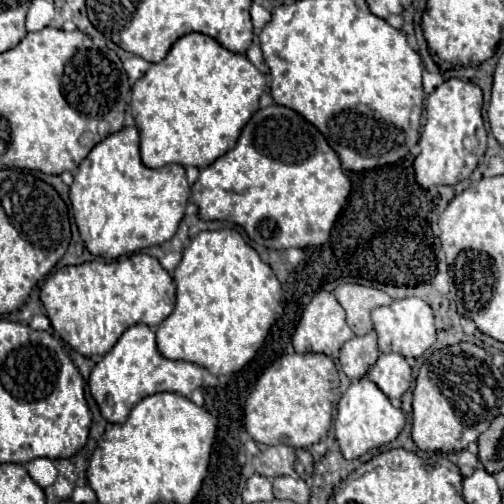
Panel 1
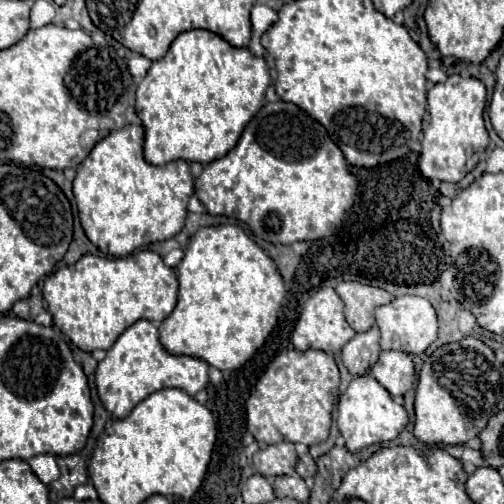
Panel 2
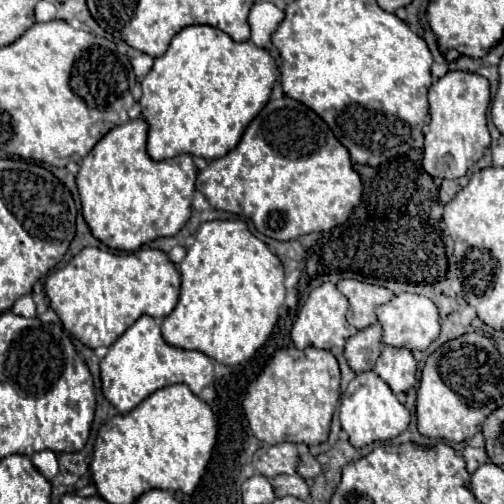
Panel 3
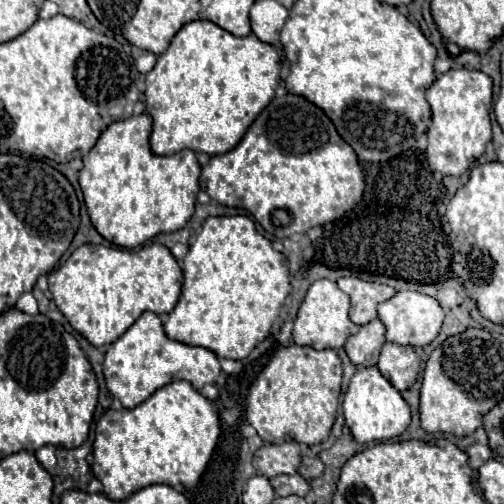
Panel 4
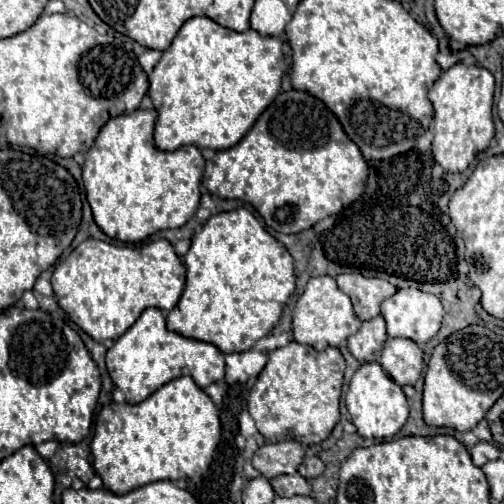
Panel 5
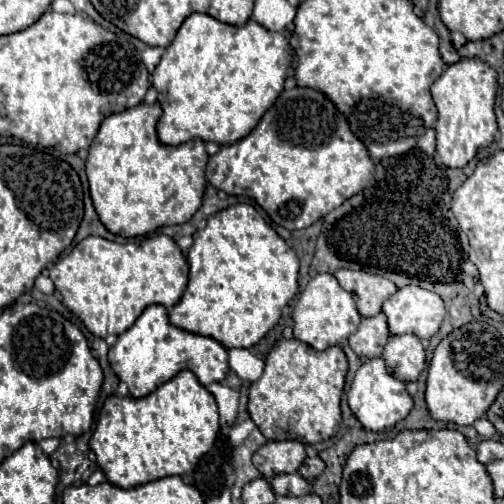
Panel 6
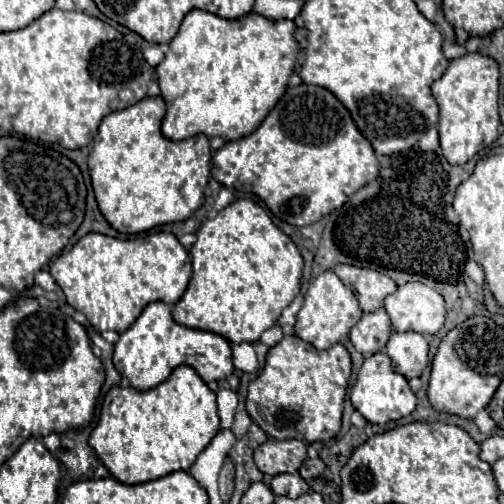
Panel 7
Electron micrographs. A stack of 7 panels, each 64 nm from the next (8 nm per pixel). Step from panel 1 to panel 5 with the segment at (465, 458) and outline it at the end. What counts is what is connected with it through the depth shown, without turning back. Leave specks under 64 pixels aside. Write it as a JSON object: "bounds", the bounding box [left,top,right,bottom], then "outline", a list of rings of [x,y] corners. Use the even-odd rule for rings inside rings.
{"bounds":[470,442,500,466],"outline":[[[478,442],[478,444],[470,450],[470,454],[472,454],[472,462],[474,462],[476,466],[484,466],[486,462],[500,458],[500,448],[494,446],[494,444],[490,444],[490,442]]]}

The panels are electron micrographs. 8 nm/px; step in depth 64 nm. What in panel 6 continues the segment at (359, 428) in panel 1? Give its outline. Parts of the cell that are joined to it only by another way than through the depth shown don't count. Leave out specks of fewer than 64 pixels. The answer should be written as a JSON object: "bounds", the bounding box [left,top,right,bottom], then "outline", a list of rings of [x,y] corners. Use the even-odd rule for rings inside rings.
{"bounds":[348,358,414,432],"outline":[[[372,358],[358,368],[358,372],[354,376],[354,382],[348,390],[348,404],[350,404],[352,414],[360,420],[360,424],[366,430],[380,432],[380,430],[394,428],[400,420],[404,420],[412,410],[414,400],[408,394],[406,384],[388,372],[384,360],[382,358]]]}

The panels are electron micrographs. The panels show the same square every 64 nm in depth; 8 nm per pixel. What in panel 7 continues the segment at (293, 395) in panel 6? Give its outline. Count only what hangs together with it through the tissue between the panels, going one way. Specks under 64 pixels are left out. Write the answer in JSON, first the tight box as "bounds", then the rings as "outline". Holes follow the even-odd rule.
{"bounds":[246,336,352,444],"outline":[[[284,336],[266,354],[264,370],[250,382],[246,410],[272,438],[298,438],[306,444],[324,442],[338,434],[344,396],[352,374],[352,360],[342,344],[316,350],[298,336]]]}

